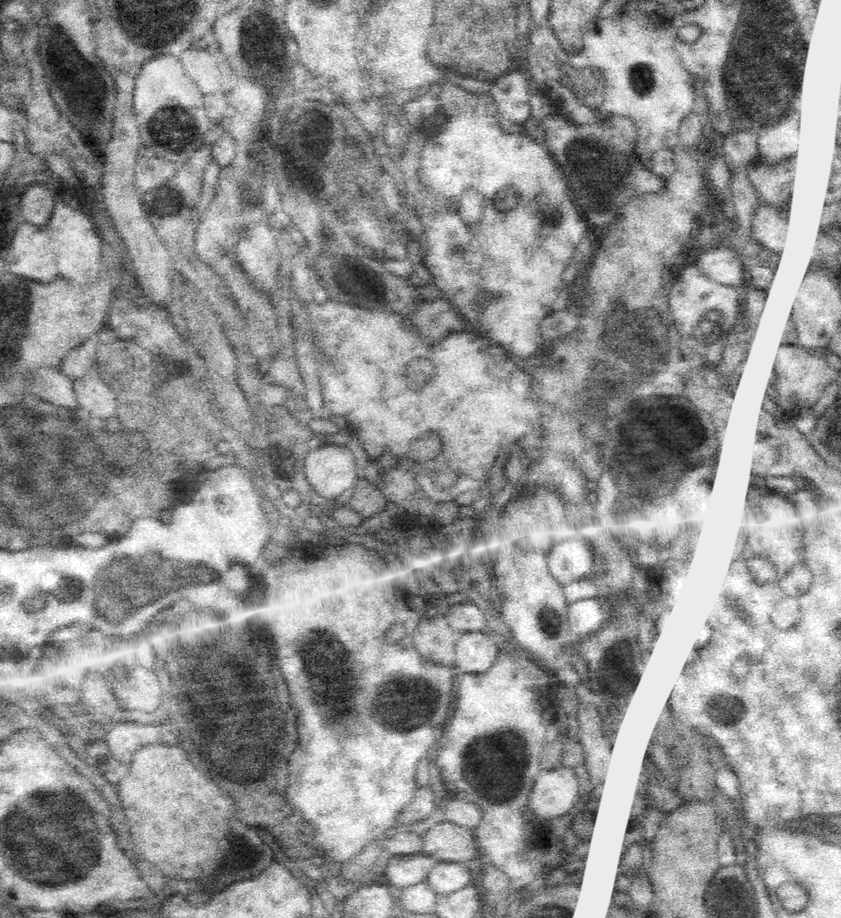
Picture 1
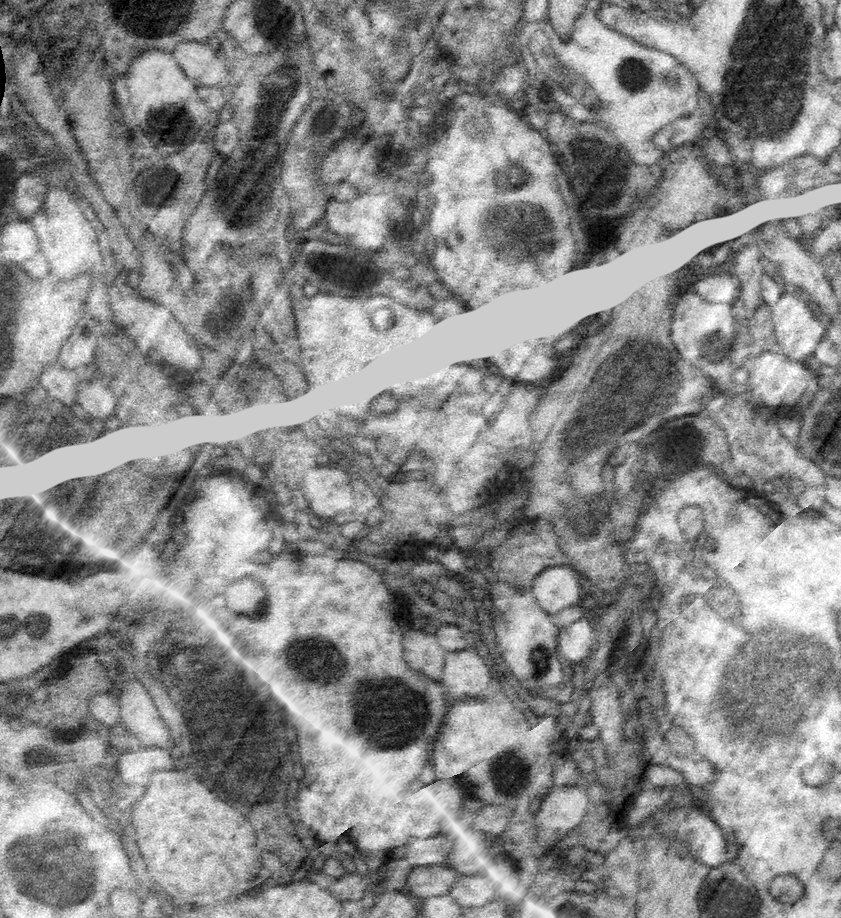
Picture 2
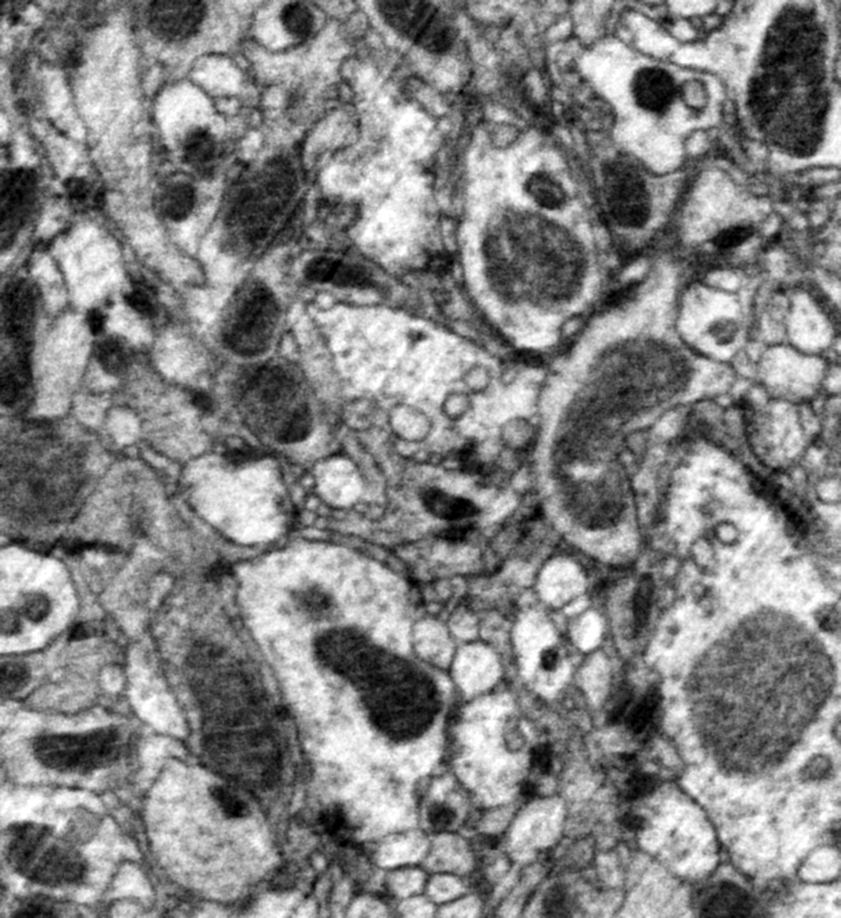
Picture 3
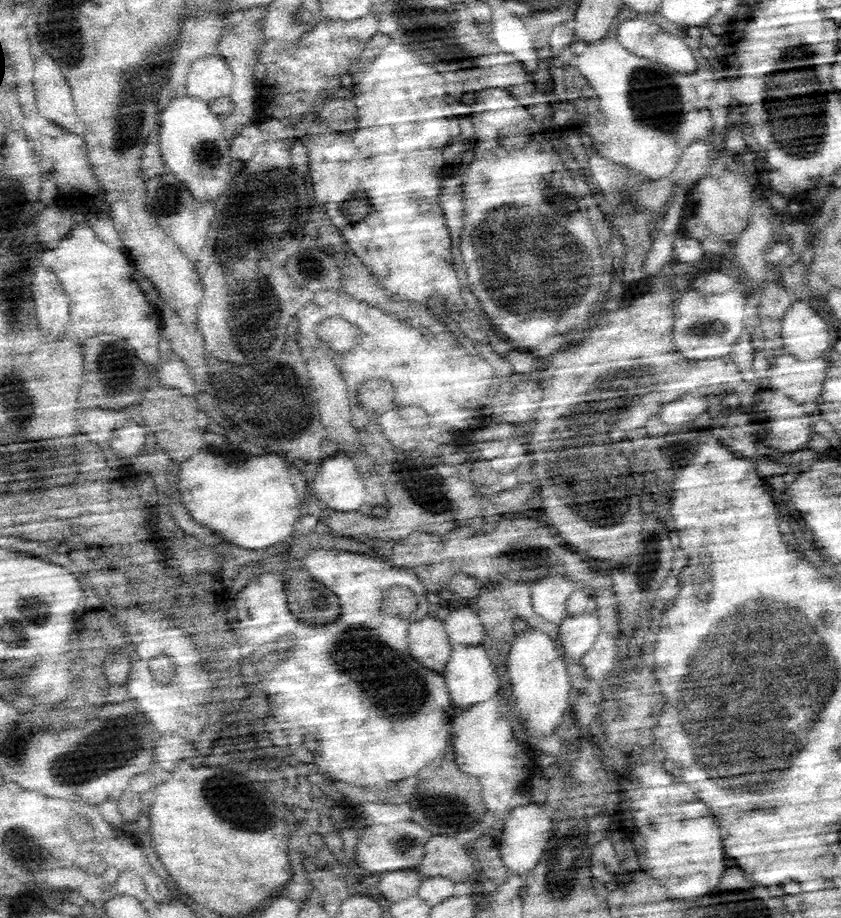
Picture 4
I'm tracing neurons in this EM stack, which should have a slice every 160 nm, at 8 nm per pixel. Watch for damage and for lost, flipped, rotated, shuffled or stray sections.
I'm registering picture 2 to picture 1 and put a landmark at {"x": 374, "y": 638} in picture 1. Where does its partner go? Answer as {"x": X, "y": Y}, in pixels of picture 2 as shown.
{"x": 367, "y": 652}

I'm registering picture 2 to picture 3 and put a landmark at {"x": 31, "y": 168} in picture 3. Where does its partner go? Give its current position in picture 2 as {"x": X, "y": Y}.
{"x": 7, "y": 150}

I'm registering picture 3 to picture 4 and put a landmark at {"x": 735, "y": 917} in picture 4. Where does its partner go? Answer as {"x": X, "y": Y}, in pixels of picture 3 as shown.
{"x": 735, "y": 917}

